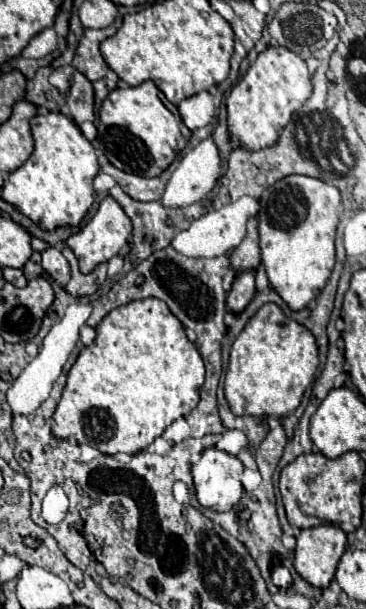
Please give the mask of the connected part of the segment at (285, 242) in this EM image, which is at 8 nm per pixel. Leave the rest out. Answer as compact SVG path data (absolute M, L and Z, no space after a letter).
M290 175L270 185L260 197L260 255L270 287L292 309L300 311L318 297L334 267L334 235L340 191L320 179Z

